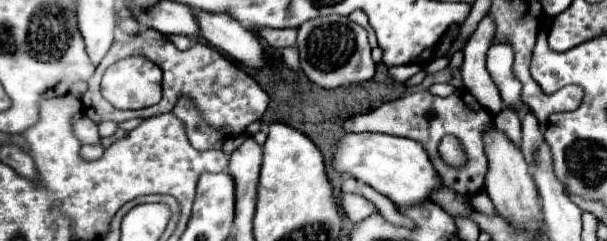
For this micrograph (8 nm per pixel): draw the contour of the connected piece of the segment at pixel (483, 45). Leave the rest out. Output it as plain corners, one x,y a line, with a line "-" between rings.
484,16
476,28
476,32
470,36
470,40
464,46
464,64
462,64
462,80
464,88
478,98
478,102
490,112
498,114
502,110
502,100
498,94
498,88
494,86
494,80
490,78
486,70
486,52
490,48
490,40
494,36
494,20
490,16

